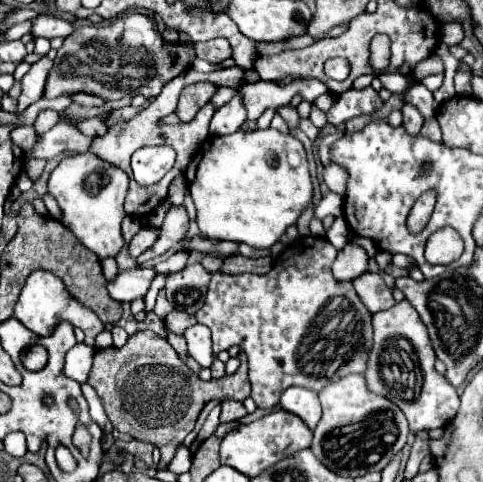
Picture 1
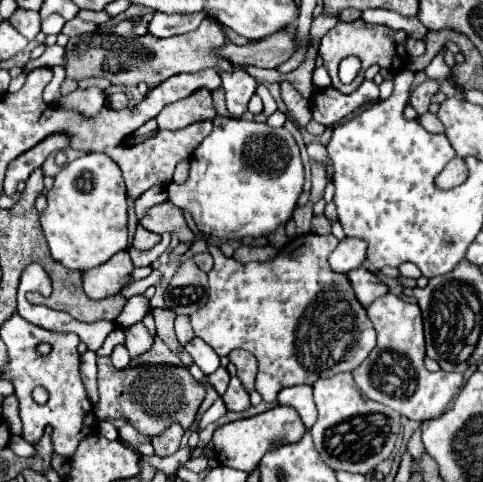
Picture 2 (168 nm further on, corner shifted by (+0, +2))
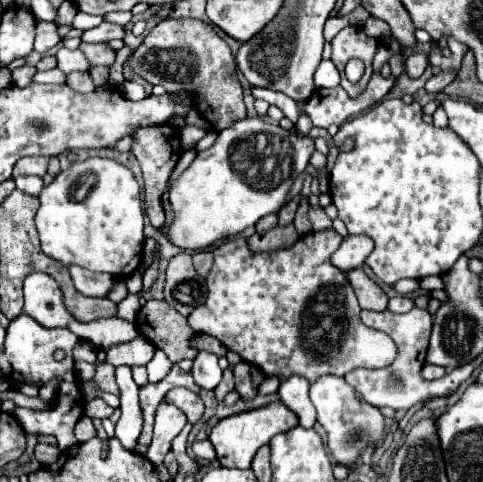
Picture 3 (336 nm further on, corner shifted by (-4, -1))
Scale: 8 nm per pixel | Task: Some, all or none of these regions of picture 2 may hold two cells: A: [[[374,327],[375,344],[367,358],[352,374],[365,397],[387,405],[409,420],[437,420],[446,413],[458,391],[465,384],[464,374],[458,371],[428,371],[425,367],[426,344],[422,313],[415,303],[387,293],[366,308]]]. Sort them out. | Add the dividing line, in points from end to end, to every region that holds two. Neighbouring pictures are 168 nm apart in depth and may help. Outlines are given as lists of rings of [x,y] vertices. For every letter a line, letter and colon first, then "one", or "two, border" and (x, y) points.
A: one

